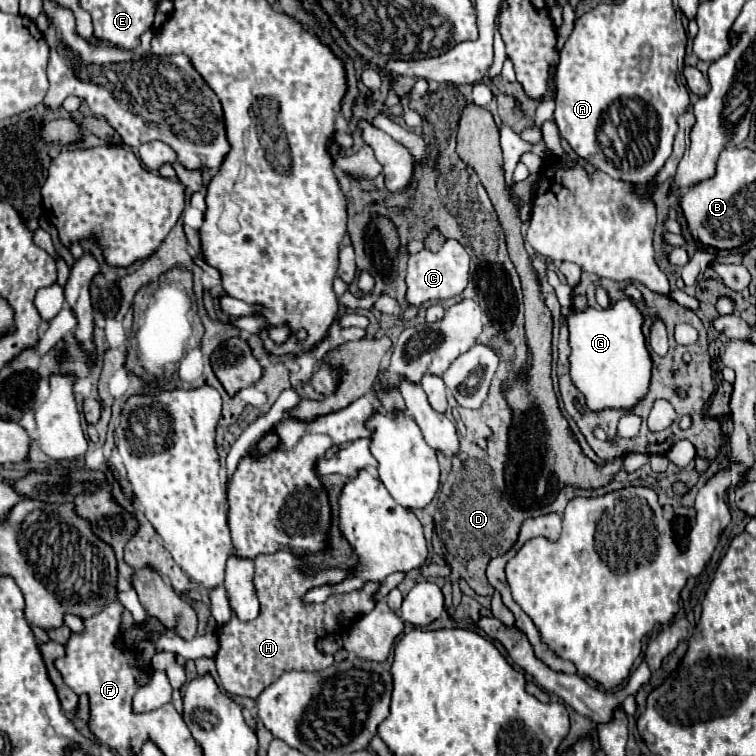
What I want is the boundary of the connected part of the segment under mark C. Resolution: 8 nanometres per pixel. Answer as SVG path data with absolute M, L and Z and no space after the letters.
M450 239L444 243L444 247L438 253L432 253L428 249L422 249L418 253L414 253L408 259L408 303L412 305L420 305L426 301L438 301L438 299L450 299L458 293L462 293L462 289L468 283L468 269L470 269L470 257L466 253L466 249Z

